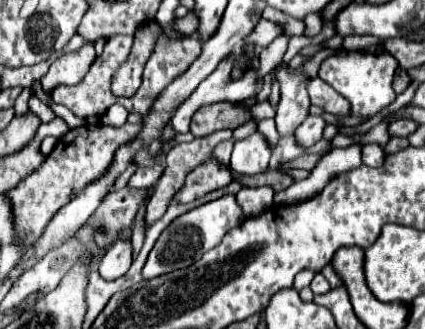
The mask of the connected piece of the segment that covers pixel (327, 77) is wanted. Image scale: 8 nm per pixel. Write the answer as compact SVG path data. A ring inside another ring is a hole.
M342 51L340 55L332 55L326 61L322 61L318 77L350 101L352 115L362 115L368 119L378 111L386 109L396 99L396 93L392 89L392 77L396 67L398 61L388 53L372 55L372 53L358 53L358 51Z

